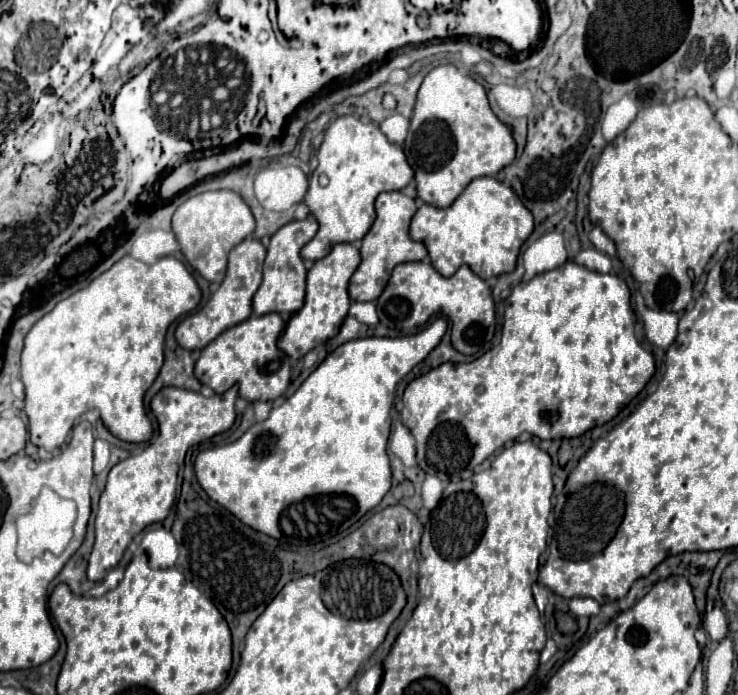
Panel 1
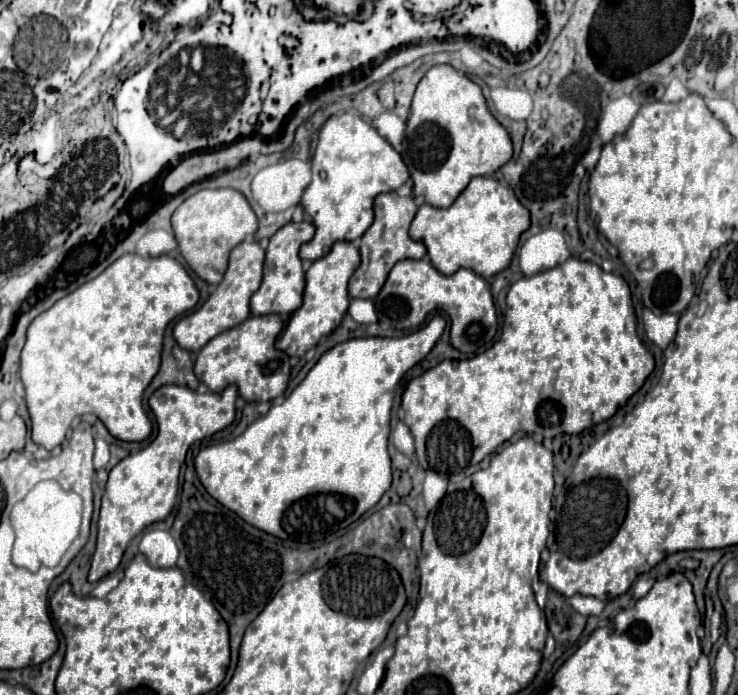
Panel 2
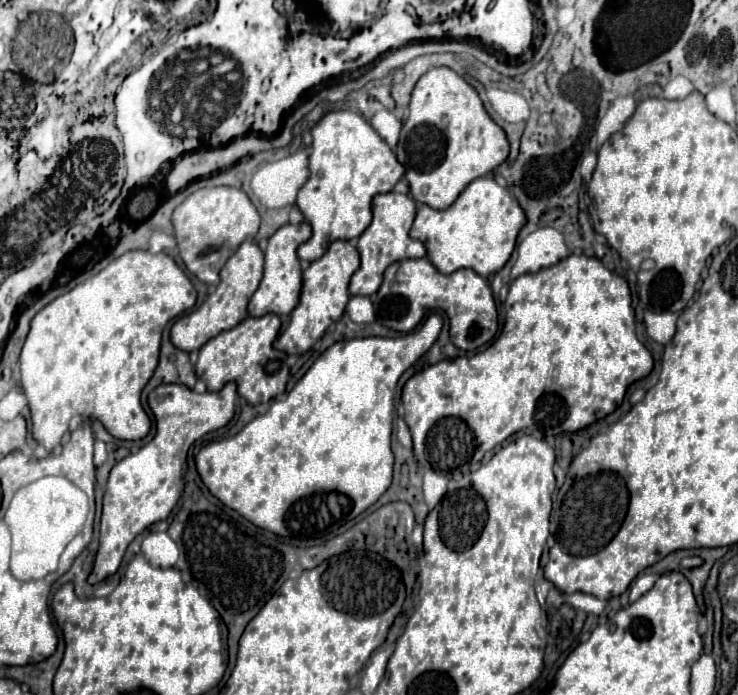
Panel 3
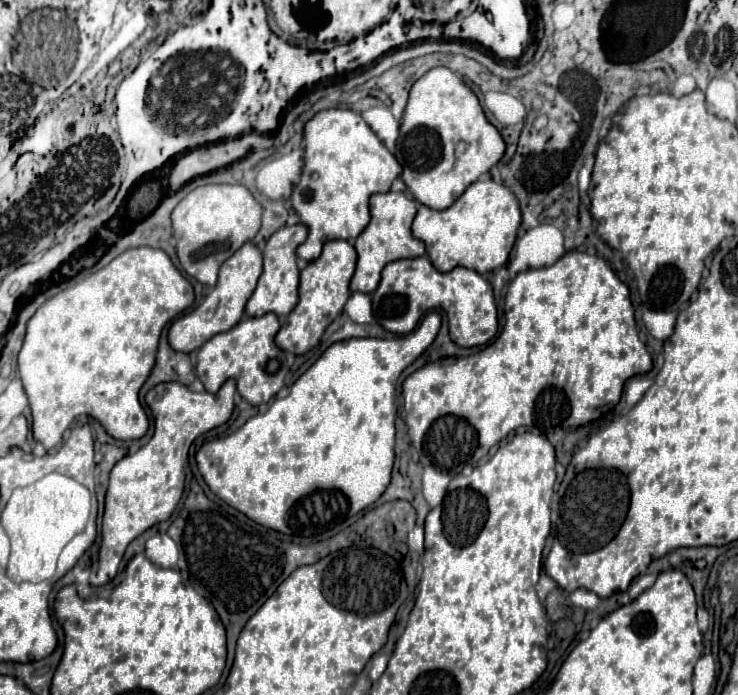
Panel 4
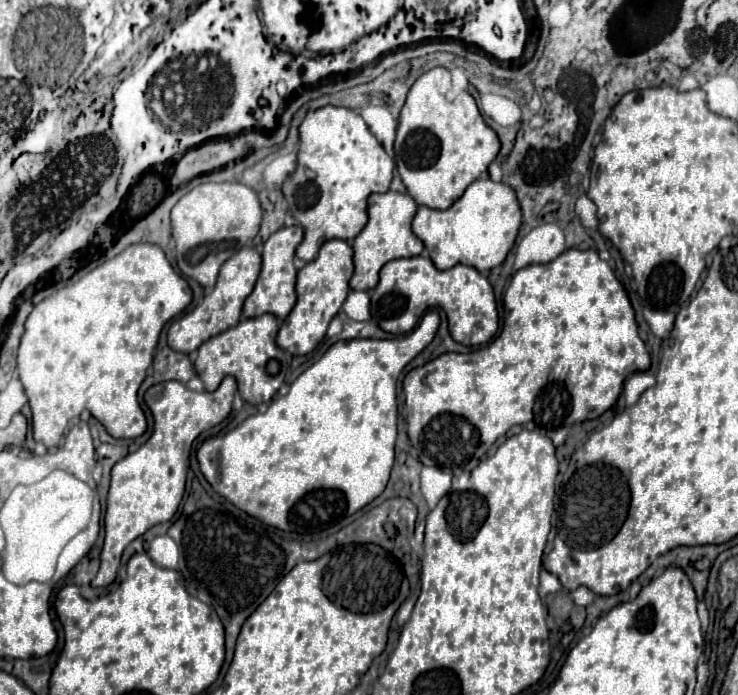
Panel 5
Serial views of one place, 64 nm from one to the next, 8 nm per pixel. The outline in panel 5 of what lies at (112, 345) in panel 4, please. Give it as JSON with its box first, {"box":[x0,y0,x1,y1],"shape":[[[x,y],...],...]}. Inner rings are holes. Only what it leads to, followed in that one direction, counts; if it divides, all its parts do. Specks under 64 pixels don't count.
{"box":[18,244,192,446],"shape":[[[132,244],[106,260],[78,282],[60,288],[34,306],[26,320],[18,350],[18,374],[32,408],[34,440],[58,446],[68,422],[88,410],[114,438],[138,438],[146,430],[146,416],[138,404],[138,388],[152,364],[162,328],[192,302],[192,290],[174,272],[164,252],[154,244]]]}

